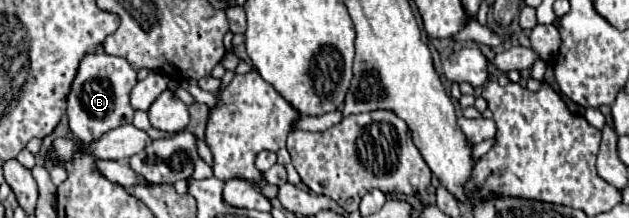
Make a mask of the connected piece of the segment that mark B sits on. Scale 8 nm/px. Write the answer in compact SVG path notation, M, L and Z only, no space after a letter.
M103 51L95 55L83 57L79 65L79 73L71 85L71 93L67 95L67 117L69 129L85 145L99 141L107 131L127 125L133 121L133 109L129 103L129 93L137 83L137 71L127 65L121 57L107 55Z

